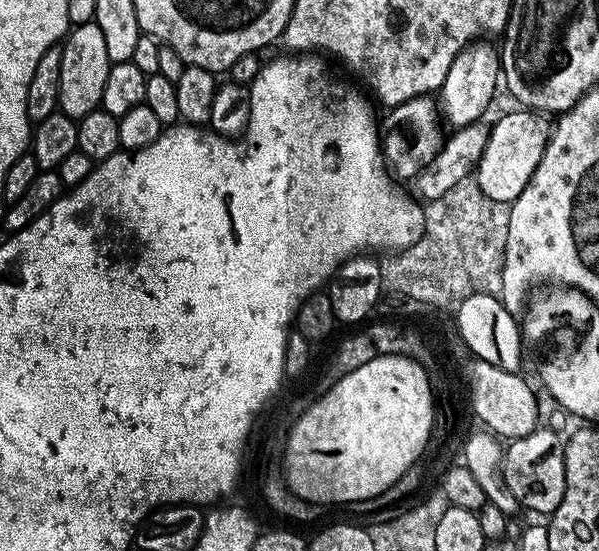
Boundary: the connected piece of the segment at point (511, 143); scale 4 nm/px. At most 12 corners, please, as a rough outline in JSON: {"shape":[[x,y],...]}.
{"shape":[[533,110],[490,128],[480,190],[513,204],[536,174],[552,124]]}

